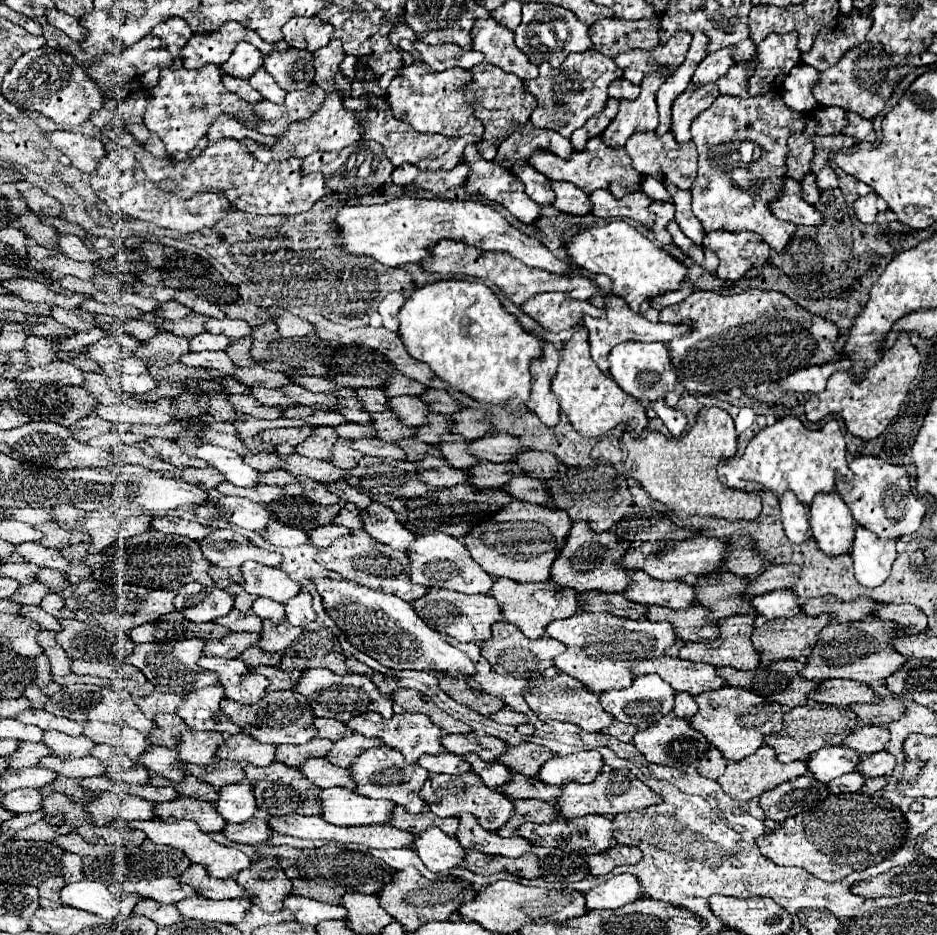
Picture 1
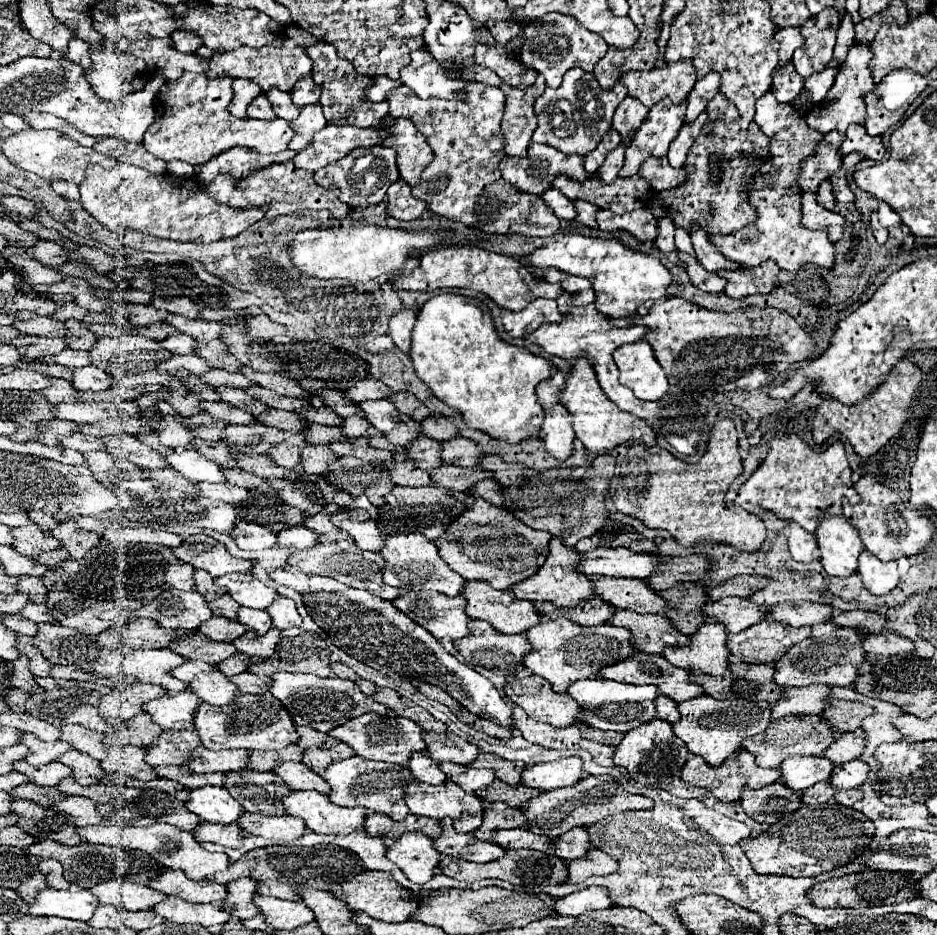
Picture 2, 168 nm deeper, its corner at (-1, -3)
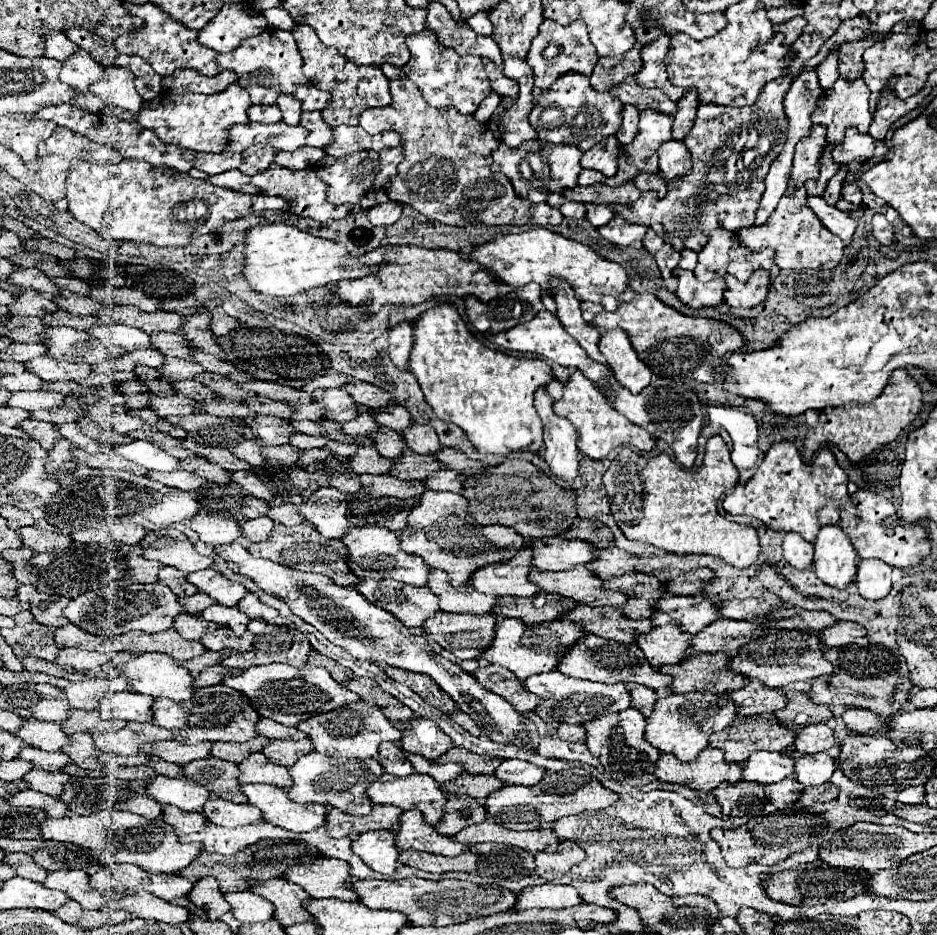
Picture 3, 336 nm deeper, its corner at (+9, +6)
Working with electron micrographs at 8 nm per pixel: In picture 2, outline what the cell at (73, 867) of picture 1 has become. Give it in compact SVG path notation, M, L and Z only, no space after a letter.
M41 859L39 861L39 871L45 875L49 887L53 889L69 889L71 883L63 877L63 867L55 859Z

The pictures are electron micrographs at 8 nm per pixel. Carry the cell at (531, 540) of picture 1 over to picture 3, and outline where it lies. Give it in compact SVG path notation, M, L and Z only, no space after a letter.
M427 490L411 510L409 526L399 532L403 550L421 556L431 568L445 570L451 576L451 584L465 586L479 568L507 562L523 548L525 538L515 528L501 524L481 526L471 518L469 502L461 494Z

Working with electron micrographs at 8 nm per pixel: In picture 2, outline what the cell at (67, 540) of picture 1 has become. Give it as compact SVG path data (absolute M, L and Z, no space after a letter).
M27 523L25 527L11 529L11 533L13 533L13 539L15 539L11 547L25 557L37 557L39 553L57 549L61 545L57 539L43 533L35 523Z

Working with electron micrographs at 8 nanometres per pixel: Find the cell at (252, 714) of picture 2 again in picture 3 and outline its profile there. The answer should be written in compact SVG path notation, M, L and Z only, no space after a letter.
M225 684L197 688L195 696L191 700L169 700L169 698L157 698L155 704L155 724L163 728L171 728L175 732L175 740L183 744L199 744L203 740L209 742L249 742L257 736L257 722L259 714L253 708L251 700L243 696L243 692L237 692L235 688L229 688Z

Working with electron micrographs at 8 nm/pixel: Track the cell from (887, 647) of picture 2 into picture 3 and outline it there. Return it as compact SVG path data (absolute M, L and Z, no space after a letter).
M839 622L821 632L825 646L845 646L851 644L855 638L865 638L867 630L857 622Z

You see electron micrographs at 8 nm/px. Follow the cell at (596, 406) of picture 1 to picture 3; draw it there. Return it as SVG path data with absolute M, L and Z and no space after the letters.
M575 370L571 378L563 384L563 396L557 402L553 402L553 410L575 426L577 448L593 460L605 458L615 446L621 446L621 444L633 446L639 452L649 452L655 446L655 438L645 428L635 426L625 416L615 412L615 408L611 408L611 404L599 392L599 388L595 388L595 384L589 378L585 378L579 370Z

